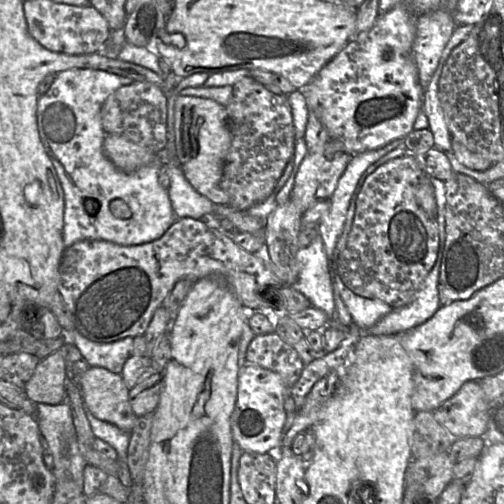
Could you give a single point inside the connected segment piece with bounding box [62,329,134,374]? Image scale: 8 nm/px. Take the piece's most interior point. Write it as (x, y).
(112, 356)

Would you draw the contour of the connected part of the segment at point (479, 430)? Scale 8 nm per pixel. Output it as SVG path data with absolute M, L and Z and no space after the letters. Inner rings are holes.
M468 381L432 412L453 439L457 439L483 436L487 429L489 409L490 403L479 382Z

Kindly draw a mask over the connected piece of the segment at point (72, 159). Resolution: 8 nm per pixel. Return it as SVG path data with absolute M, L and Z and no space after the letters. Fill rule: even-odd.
M69 69L58 73L49 90L38 97L37 128L40 140L51 160L64 192L63 243L67 248L82 240L104 240L118 245L140 245L159 239L176 221L168 190L159 183L159 172L164 166L162 156L132 173L119 170L105 155L103 141L106 136L101 122L101 107L118 88L134 80L103 70ZM114 199L123 200L130 208L131 217L118 218L110 210Z

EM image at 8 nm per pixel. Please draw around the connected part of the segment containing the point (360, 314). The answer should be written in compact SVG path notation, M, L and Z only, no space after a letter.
M357 197L351 198L343 231L337 241L332 258L330 259L332 271L332 288L334 281L340 292L342 300L344 301L353 321L357 324L357 326L360 328L369 328L382 317L390 313L393 310L393 307L382 300L369 299L355 294L344 284L337 272L337 258L341 251L345 248L348 235L351 231L356 210L356 201Z

